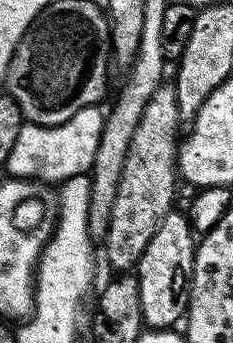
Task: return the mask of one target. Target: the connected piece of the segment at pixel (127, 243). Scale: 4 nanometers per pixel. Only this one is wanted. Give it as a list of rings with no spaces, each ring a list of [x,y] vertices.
[[[160,85],[153,97],[149,97],[125,153],[125,165],[119,178],[117,197],[113,201],[111,220],[105,236],[107,263],[115,270],[112,272],[127,273],[130,267],[131,270],[138,268],[141,253],[145,253],[145,245],[153,241],[153,233],[157,233],[161,221],[173,209],[174,203],[171,202],[175,199],[177,146],[181,141],[179,126],[181,120],[175,88]]]

